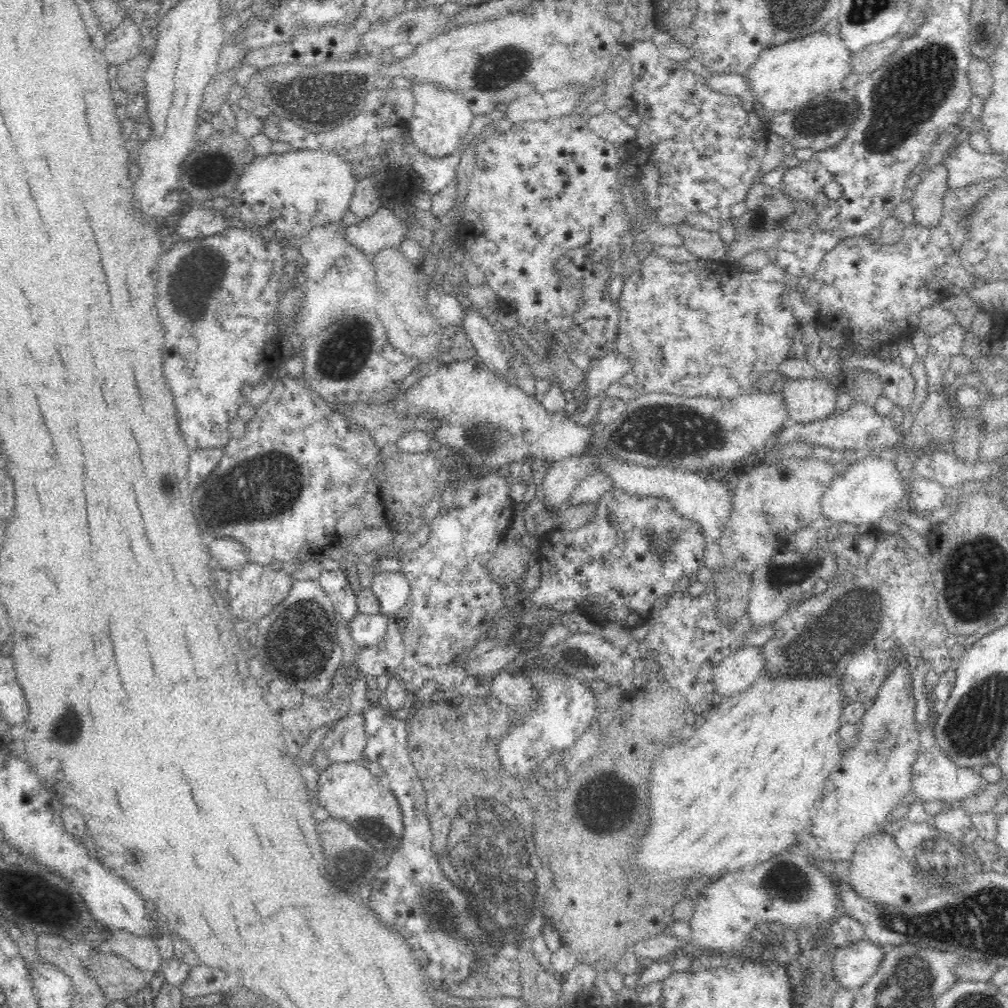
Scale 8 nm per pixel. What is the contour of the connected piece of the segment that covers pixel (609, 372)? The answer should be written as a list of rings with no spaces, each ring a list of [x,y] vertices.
[[[615,352],[606,354],[604,358],[592,359],[588,374],[583,376],[583,386],[579,389],[584,401],[603,393],[609,384],[617,382],[620,378],[622,380],[624,374],[632,372],[632,365],[633,360]]]

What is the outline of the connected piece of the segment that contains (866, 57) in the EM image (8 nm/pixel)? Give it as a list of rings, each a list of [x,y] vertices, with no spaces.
[[[892,36],[886,42],[867,46],[862,52],[856,52],[854,58],[852,58],[852,62],[850,62],[852,64],[852,72],[864,74],[862,77],[868,76],[872,70],[880,68],[900,48],[900,40],[902,38]]]

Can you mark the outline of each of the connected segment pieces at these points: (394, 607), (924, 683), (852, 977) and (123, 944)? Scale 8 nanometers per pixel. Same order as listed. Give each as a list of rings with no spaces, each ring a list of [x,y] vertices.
[[[382,572],[377,574],[370,589],[377,596],[380,603],[380,613],[389,618],[396,616],[406,605],[410,586],[408,580],[401,573]]]
[[[924,671],[920,674],[920,689],[927,694],[928,706],[930,707],[930,715],[927,722],[921,726],[920,746],[917,752],[915,763],[912,765],[911,783],[912,792],[918,803],[930,802],[930,800],[938,800],[941,802],[958,802],[967,797],[972,797],[988,786],[988,782],[980,775],[980,770],[970,766],[958,766],[948,758],[948,755],[934,744],[933,726],[935,720],[940,714],[940,706],[935,704],[934,690],[932,685],[935,676],[930,671]]]
[[[866,938],[854,944],[837,947],[833,970],[845,989],[859,989],[878,970],[886,949]]]
[[[124,929],[112,930],[107,949],[133,962],[142,971],[156,972],[161,968],[162,956],[158,953],[156,941],[150,936],[136,936]]]

